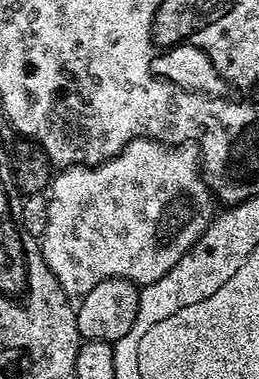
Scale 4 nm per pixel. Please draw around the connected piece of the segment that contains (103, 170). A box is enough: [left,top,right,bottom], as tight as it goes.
[39,138,215,296]

